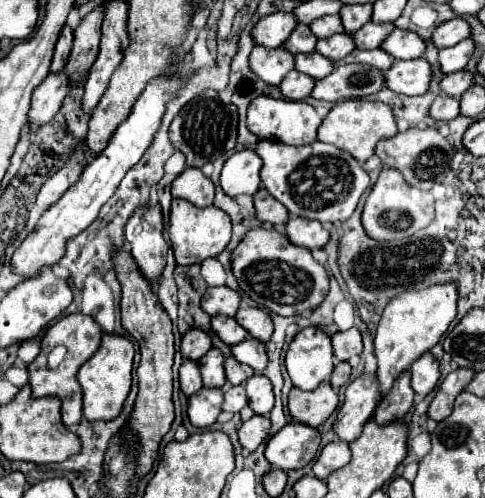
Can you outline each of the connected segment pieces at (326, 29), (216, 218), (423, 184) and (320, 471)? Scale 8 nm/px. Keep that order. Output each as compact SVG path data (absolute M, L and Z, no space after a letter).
M326 16L326 18L318 18L310 24L310 30L318 36L318 38L328 38L336 32L344 32L344 26L342 26L342 20L340 16Z
M172 200L172 212L170 212L170 226L168 226L168 236L172 244L172 252L176 258L176 264L190 266L190 264L200 264L206 258L218 256L230 242L232 236L232 224L230 216L216 208L198 208L190 204L188 200Z
M428 126L428 128L410 128L406 132L396 134L394 138L384 138L376 146L376 154L380 156L384 166L400 170L410 186L430 190L434 184L442 182L452 170L450 164L454 156L454 146L434 126Z
M334 440L330 444L326 444L320 452L320 456L316 458L312 470L316 474L316 478L326 480L328 474L332 474L334 470L346 466L350 462L350 448L346 442L342 440Z

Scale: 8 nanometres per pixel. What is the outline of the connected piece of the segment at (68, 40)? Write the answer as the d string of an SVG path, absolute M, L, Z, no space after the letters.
M66 24L62 28L62 34L56 42L56 48L54 48L54 58L52 58L52 70L50 72L58 72L66 66L68 62L68 56L70 56L70 50L72 50L72 40L74 40L74 30Z

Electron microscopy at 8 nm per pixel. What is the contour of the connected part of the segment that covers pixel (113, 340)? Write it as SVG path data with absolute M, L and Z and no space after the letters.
M102 332L98 352L92 358L88 358L88 362L84 362L78 370L78 382L84 392L84 416L90 422L112 420L120 414L132 384L132 358L134 358L134 344L130 338L122 334Z

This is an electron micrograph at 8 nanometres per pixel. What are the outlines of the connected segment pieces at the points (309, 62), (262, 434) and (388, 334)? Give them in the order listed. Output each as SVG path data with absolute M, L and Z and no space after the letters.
M318 52L296 54L296 70L318 80L330 74L330 70L334 70L334 62L330 62L330 58L322 58L322 54Z
M252 416L238 430L238 442L242 444L242 448L254 452L268 438L268 430L270 430L270 420L266 416Z
M434 284L424 290L408 290L394 296L384 314L380 318L376 338L374 338L374 352L378 358L378 380L380 390L386 394L392 388L392 382L398 378L400 372L408 370L414 360L418 360L424 352L438 344L442 334L448 330L450 322L456 318L456 300L458 300L458 284Z

